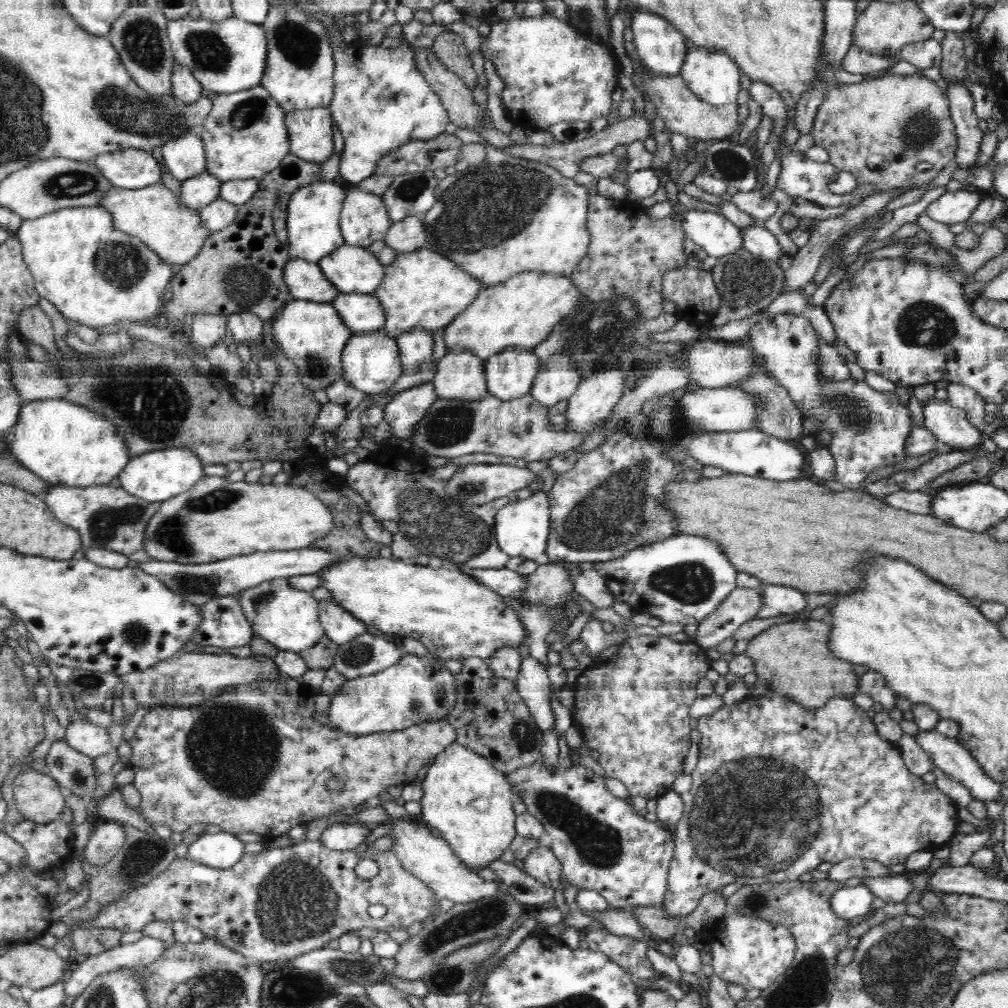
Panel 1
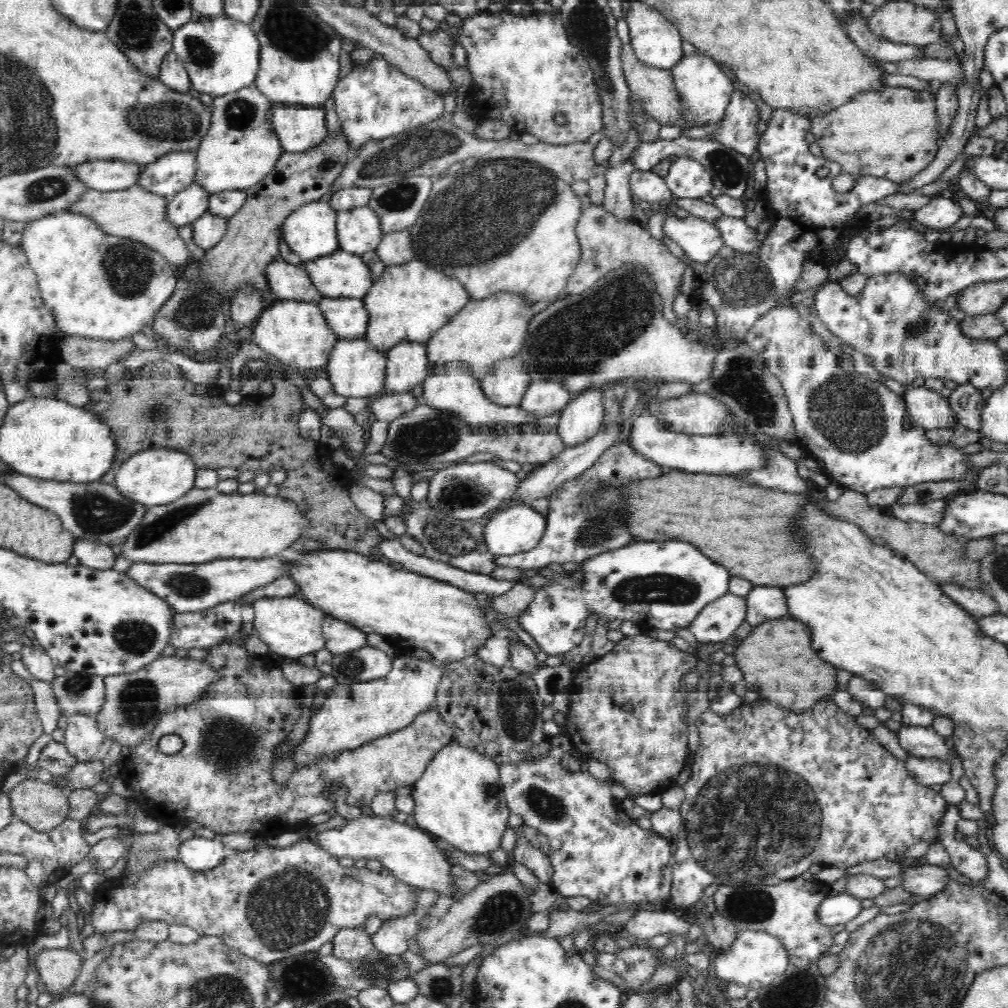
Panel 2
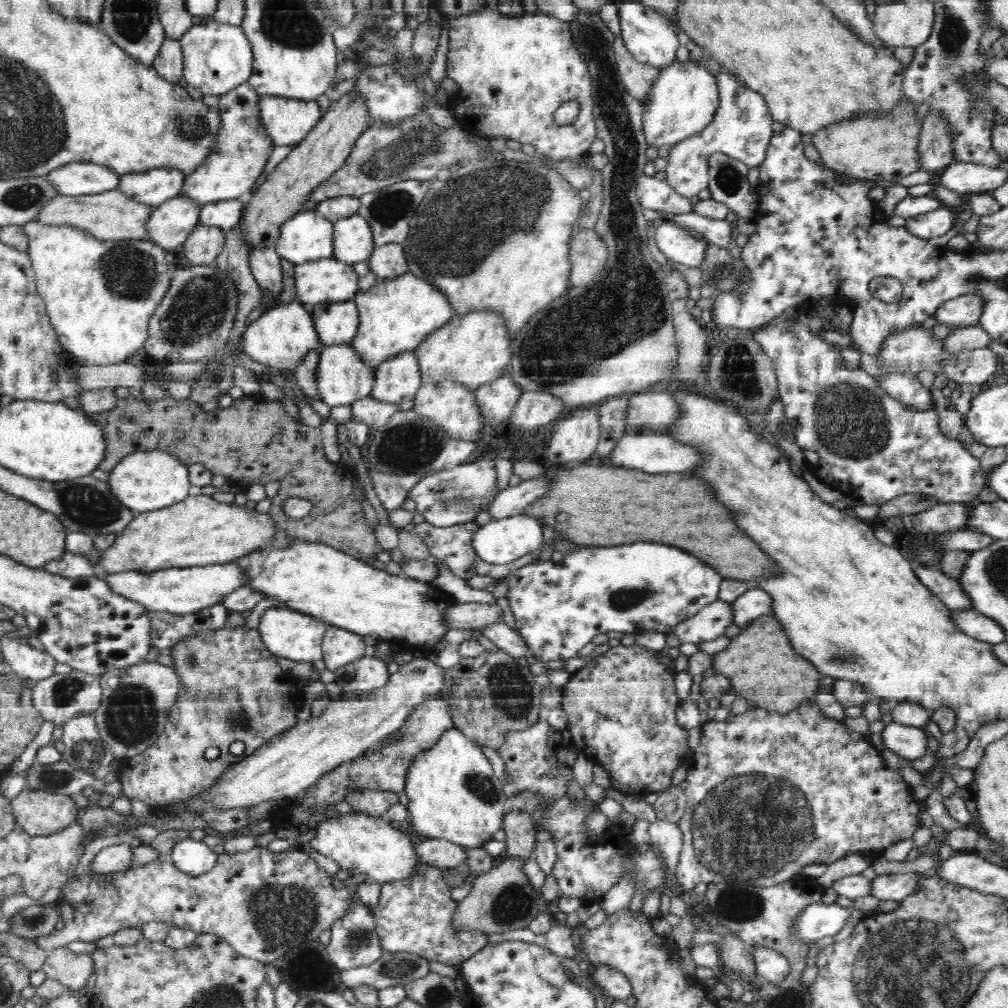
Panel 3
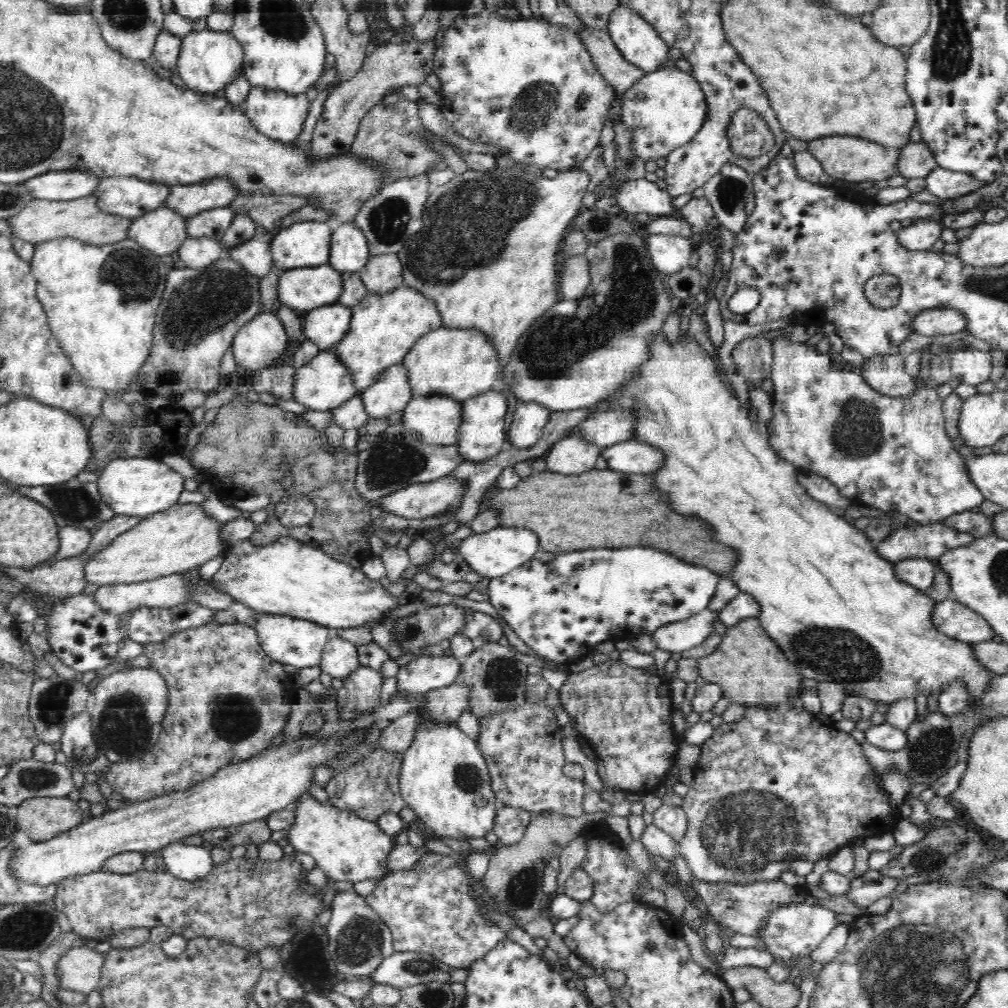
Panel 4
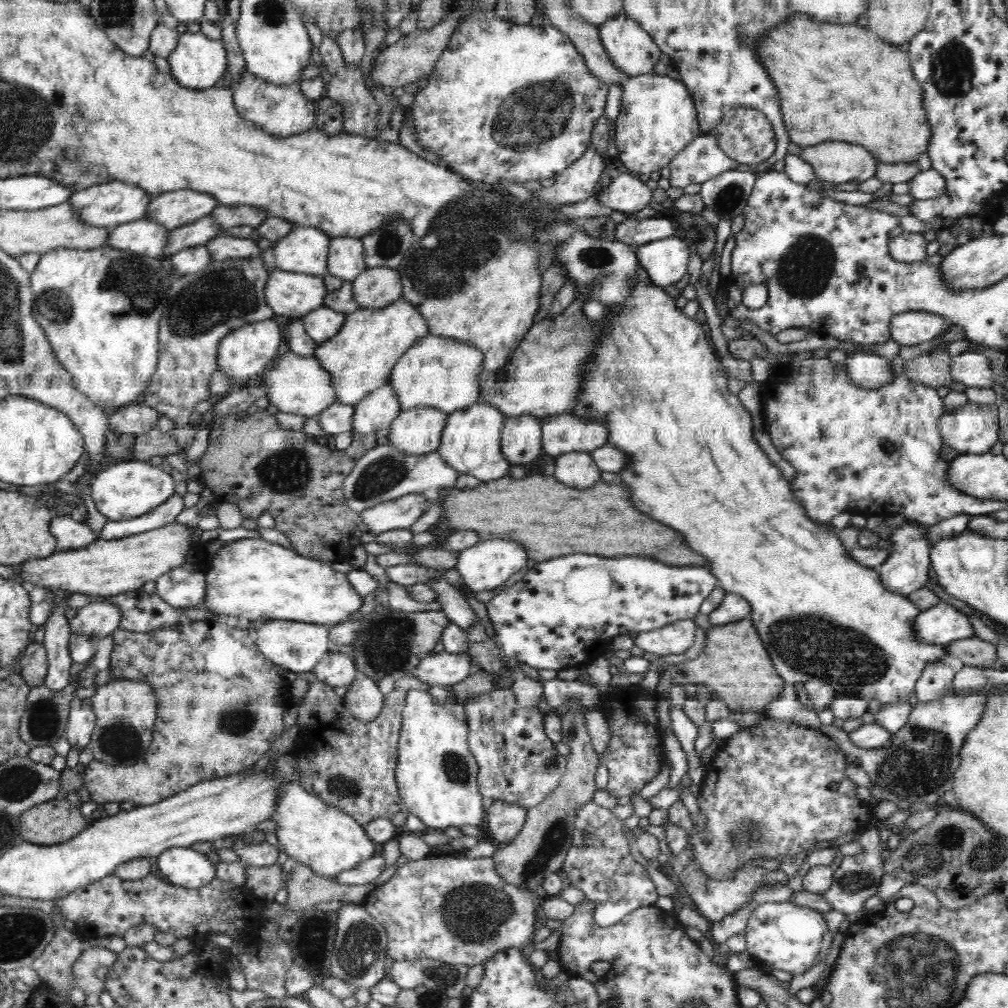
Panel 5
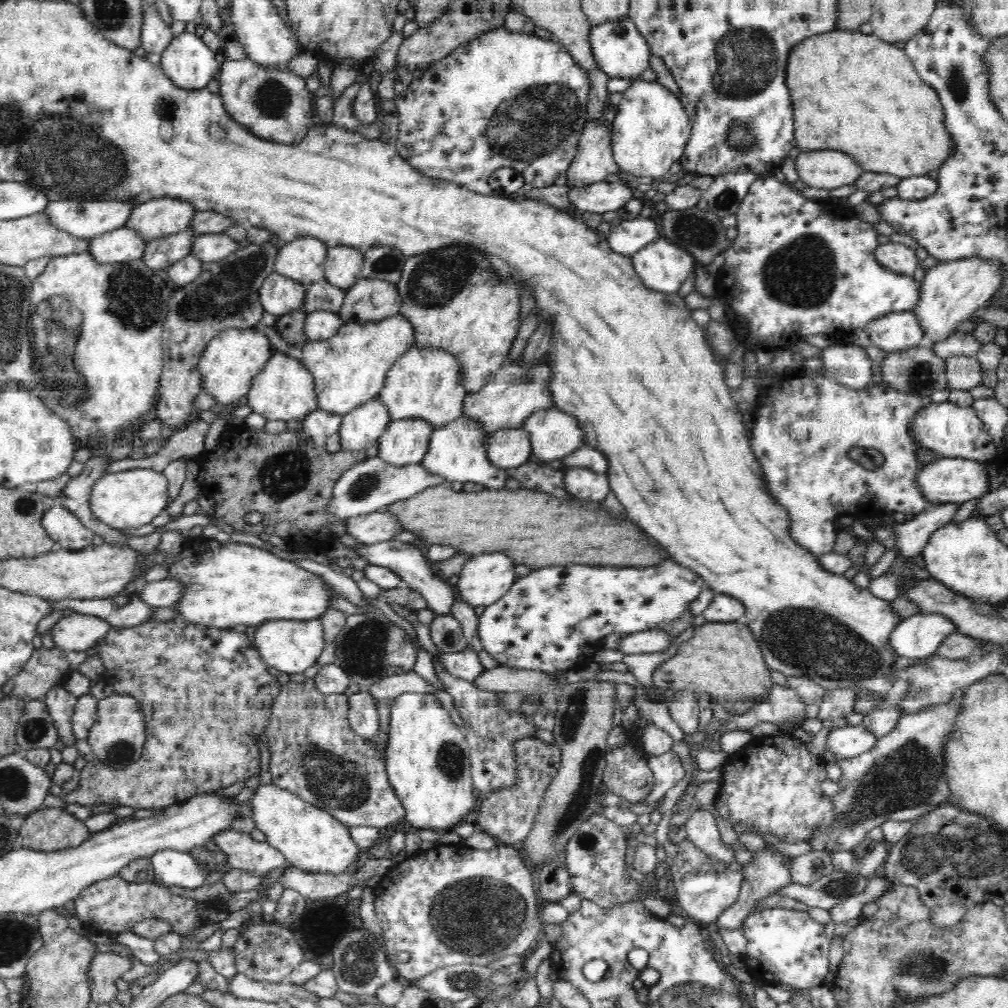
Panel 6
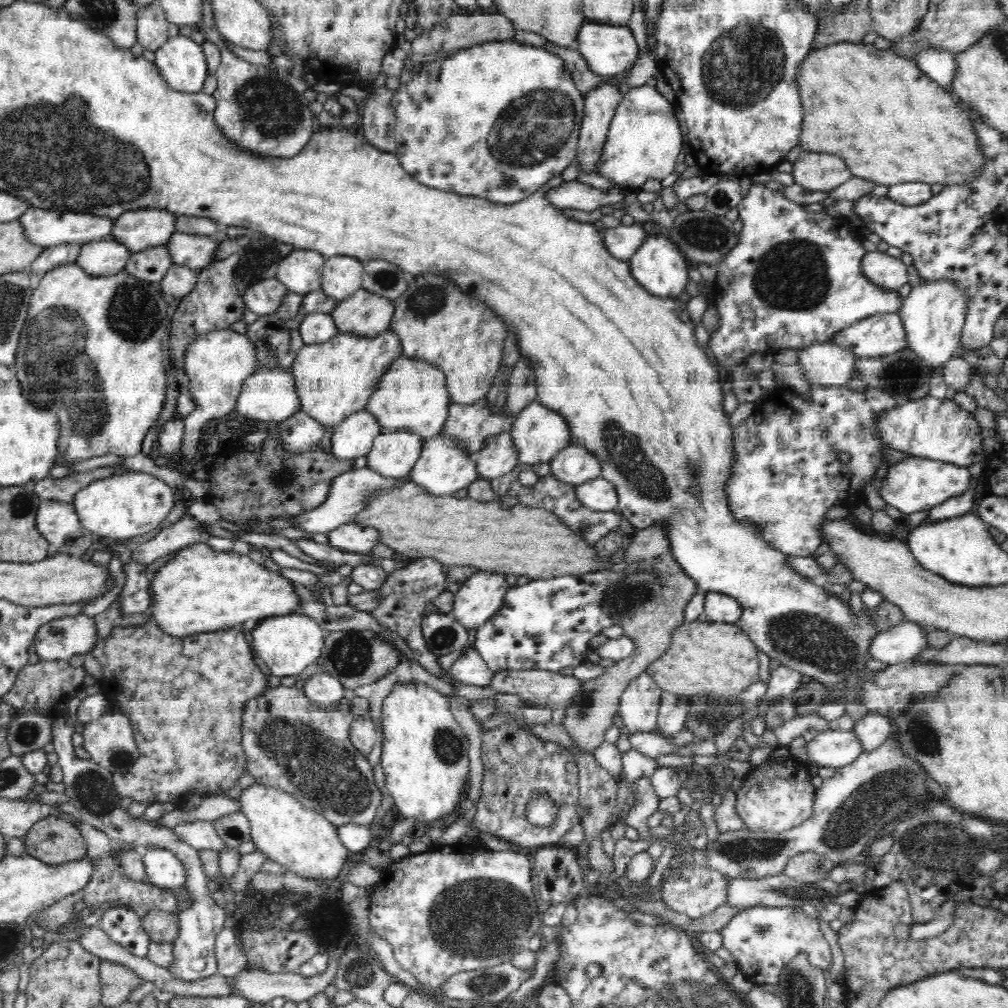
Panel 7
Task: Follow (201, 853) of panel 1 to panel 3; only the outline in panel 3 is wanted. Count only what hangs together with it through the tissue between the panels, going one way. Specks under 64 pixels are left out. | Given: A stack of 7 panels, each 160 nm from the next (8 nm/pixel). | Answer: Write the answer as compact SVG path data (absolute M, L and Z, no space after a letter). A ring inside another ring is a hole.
M186 837L174 846L169 860L182 872L198 876L210 872L217 862L218 855L203 840L198 841Z

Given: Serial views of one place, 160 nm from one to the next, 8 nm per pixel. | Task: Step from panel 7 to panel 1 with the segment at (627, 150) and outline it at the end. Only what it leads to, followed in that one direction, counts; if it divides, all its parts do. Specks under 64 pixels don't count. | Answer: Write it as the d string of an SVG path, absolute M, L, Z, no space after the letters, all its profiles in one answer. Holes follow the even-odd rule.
M694 46L687 52L679 75L687 82L688 88L704 102L714 106L724 106L736 102L738 92L741 90L740 71L739 65L728 56L728 53L719 49Z

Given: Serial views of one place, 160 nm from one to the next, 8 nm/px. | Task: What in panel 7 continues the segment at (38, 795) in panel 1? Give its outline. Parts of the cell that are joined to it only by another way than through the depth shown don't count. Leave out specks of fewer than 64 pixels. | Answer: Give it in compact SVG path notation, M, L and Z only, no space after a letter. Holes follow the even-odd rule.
M54 815L32 825L23 838L28 855L48 865L62 865L87 857L87 845L79 829Z

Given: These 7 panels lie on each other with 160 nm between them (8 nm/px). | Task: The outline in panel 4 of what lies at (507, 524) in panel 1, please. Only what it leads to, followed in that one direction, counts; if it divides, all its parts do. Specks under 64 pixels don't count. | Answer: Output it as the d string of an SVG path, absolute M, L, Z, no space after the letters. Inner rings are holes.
M501 525L489 529L488 532L468 535L458 544L458 551L458 558L464 559L474 572L490 581L492 578L512 572L512 569L518 568L524 562L532 559L534 554L538 552L538 538L530 530L508 528L507 525Z

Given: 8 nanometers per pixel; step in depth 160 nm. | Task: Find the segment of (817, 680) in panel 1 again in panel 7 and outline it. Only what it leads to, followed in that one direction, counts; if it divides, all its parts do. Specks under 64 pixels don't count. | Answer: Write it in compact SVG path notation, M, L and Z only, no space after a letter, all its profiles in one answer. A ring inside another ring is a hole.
M685 622L682 626L676 627L671 636L671 646L664 651L660 658L656 659L645 670L658 684L658 686L670 694L676 695L718 695L718 696L738 696L744 686L752 684L758 680L758 662L756 666L744 664L744 636L747 634L737 623L723 622Z

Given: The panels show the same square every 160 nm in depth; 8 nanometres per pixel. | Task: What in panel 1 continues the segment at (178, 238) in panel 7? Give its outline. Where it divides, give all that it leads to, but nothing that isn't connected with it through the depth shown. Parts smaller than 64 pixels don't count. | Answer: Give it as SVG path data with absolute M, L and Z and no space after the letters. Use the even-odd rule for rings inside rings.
M292 259L284 270L284 282L295 300L331 303L340 291L324 277L316 263Z

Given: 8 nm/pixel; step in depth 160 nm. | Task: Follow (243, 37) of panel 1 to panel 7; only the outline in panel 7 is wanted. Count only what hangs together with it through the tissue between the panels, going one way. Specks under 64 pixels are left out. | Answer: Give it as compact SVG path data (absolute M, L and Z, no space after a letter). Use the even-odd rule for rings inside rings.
M180 34L156 50L153 62L169 87L177 91L198 92L209 75L203 46Z

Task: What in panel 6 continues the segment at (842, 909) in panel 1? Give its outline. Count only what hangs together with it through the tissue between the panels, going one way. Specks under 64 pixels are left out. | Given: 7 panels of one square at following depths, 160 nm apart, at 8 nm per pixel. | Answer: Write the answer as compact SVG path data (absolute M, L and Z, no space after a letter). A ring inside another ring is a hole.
M784 908L756 909L756 912L743 920L739 929L747 940L745 952L741 956L750 976L755 975L768 985L784 983L798 989L809 989L823 984L830 968L830 941L824 933L824 925L812 919L807 911Z

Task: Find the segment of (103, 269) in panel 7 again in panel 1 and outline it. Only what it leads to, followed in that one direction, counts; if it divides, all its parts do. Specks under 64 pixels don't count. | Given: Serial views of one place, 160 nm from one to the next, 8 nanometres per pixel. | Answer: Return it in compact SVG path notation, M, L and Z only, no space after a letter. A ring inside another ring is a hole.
M202 172L181 182L181 200L188 208L204 208L219 198L222 182L210 172Z

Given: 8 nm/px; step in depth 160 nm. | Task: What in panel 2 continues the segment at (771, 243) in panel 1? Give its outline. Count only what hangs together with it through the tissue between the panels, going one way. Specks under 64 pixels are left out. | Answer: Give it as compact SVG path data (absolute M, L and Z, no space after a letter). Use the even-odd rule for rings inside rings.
M722 216L711 223L719 226L724 245L744 253L757 253L760 250L762 242L757 240L759 230L749 228L744 218Z

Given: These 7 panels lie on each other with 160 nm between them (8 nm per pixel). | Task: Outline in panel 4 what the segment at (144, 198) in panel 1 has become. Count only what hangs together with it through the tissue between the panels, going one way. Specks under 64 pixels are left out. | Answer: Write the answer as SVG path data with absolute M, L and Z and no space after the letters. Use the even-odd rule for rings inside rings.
M88 195L74 200L32 199L14 218L8 219L11 239L22 239L34 246L45 241L74 237L85 244L104 245L128 239L134 218L104 212L99 208L98 196Z

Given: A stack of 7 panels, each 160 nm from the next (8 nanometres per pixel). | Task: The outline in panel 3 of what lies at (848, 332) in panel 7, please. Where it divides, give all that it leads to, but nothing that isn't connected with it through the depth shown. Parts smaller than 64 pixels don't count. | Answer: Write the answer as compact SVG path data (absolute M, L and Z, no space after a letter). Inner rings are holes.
M980 294L960 296L940 305L933 317L950 329L976 325L986 303Z

